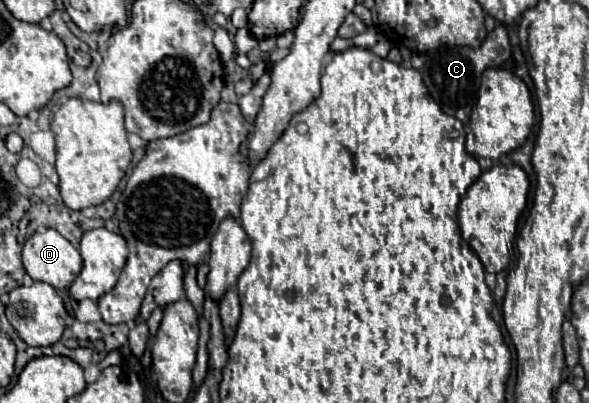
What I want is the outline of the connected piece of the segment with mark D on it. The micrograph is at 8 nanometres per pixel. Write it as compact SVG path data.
M56 229L36 231L36 233L24 243L22 263L24 263L26 273L28 273L34 281L44 281L44 283L52 285L54 289L64 289L64 287L72 285L72 281L78 277L78 273L80 273L80 269L82 269L80 251L78 251L68 239L64 239Z

